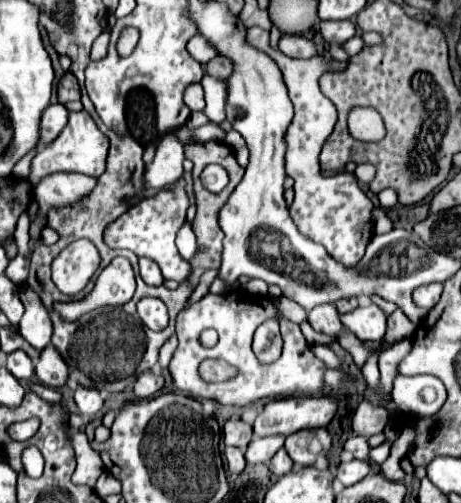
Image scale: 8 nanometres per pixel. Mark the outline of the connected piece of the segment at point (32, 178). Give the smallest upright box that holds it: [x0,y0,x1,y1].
[29,110,109,186]

